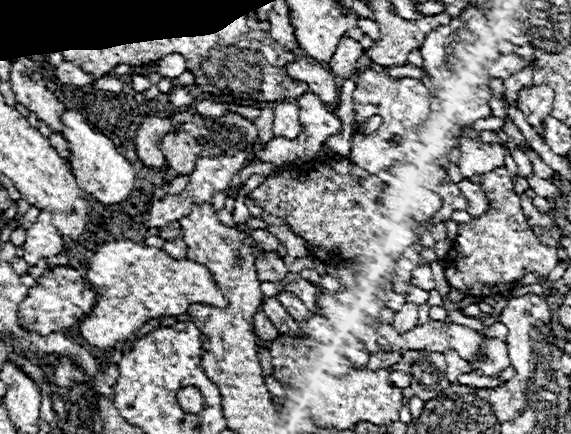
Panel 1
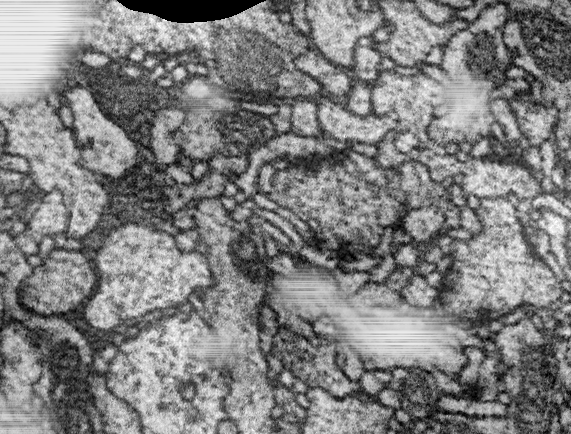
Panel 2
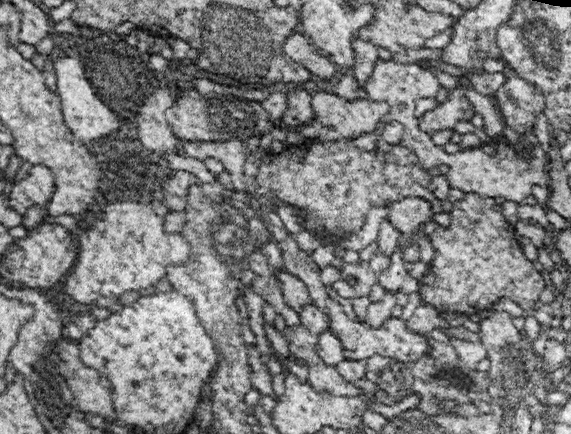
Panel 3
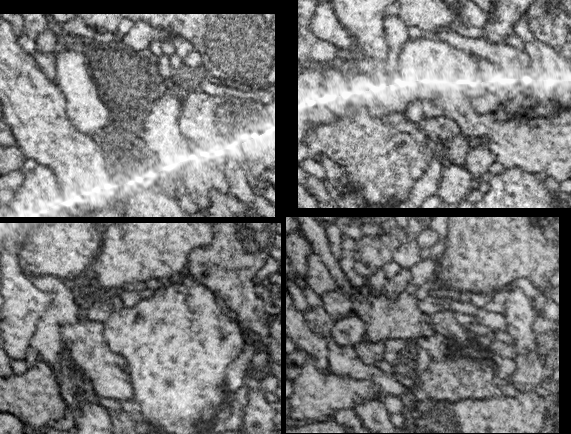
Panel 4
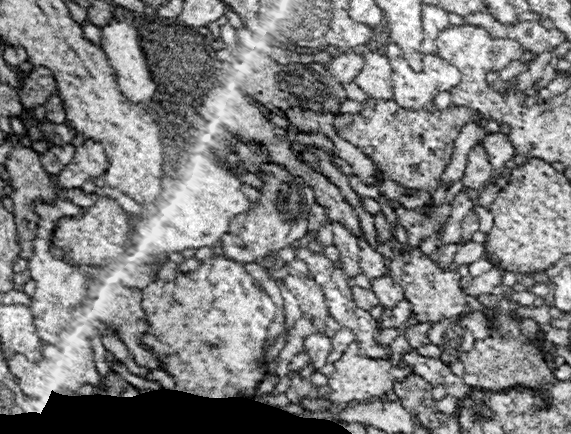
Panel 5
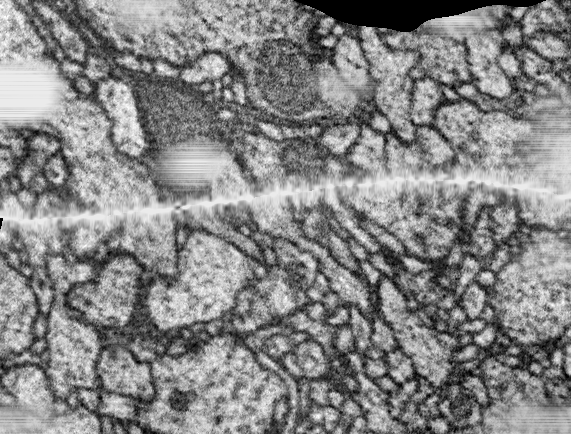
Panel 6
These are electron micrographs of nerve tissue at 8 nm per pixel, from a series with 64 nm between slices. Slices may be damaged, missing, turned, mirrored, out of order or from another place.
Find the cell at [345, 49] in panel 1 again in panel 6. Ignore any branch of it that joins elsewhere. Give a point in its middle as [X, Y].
[428, 97]

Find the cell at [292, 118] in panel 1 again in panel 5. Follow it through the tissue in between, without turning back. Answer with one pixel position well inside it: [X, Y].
[376, 79]

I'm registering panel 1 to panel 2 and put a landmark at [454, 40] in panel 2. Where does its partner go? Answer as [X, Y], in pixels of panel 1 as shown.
[434, 34]

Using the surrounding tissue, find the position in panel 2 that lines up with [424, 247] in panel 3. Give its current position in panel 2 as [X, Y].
[442, 254]

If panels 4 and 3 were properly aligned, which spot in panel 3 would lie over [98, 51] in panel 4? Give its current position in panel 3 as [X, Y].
[93, 52]

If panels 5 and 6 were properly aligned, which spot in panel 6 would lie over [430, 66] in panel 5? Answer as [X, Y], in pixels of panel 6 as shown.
[423, 138]

